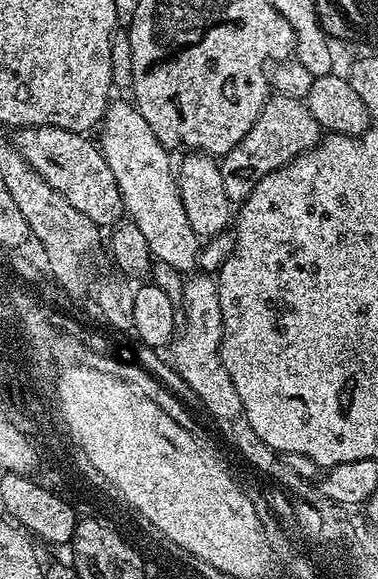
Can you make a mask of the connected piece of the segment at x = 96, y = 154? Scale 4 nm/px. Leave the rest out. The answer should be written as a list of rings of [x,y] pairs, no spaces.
[[[21,127],[18,128],[17,135],[21,157],[25,157],[25,161],[29,161],[29,165],[37,169],[37,173],[41,173],[41,177],[45,177],[45,181],[49,181],[49,185],[53,185],[53,189],[57,189],[57,193],[61,193],[65,201],[69,201],[69,205],[73,205],[73,209],[85,213],[85,217],[89,217],[89,221],[93,221],[96,227],[110,229],[124,218],[123,198],[117,189],[117,177],[113,177],[113,169],[109,169],[103,152],[92,140],[91,143],[87,140],[86,134],[66,131],[60,127]]]

